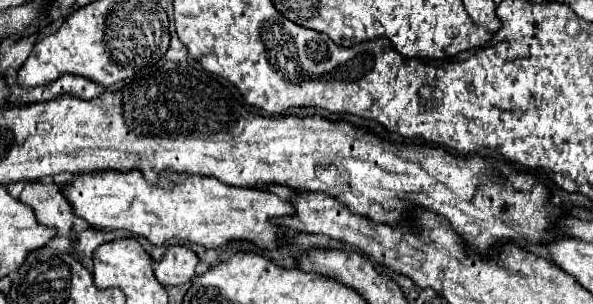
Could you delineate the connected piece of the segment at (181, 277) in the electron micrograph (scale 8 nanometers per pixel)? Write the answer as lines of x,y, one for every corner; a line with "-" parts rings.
171,246
165,252
163,260
155,266
155,276
163,286
181,286
181,284
187,284
195,276
195,266
197,264
199,264
199,258
191,248
187,248
187,246

